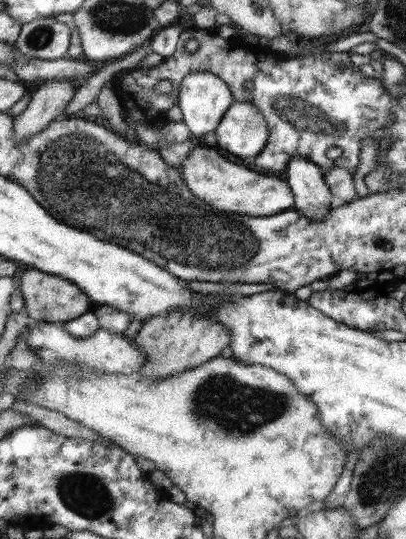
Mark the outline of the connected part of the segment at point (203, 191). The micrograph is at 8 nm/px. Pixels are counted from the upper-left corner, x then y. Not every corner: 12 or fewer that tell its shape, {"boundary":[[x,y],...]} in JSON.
{"boundary":[[199,140],[177,170],[213,210],[293,210],[281,176],[227,162]]}

